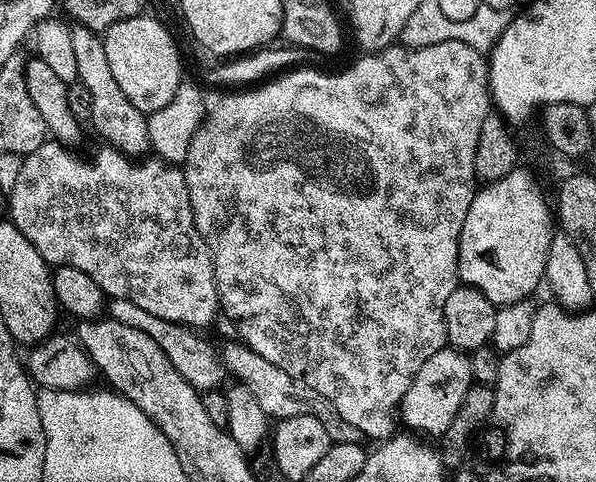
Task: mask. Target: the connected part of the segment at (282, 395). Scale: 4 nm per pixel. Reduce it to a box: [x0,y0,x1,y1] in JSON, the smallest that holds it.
[223,341,364,443]

